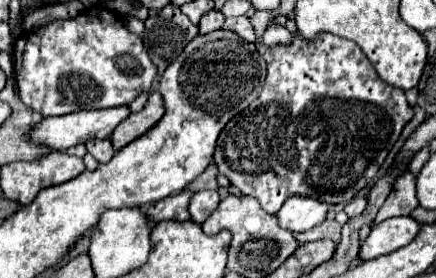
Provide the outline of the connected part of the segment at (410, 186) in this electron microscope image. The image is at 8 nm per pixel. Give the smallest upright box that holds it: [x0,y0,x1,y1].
[372,173,418,225]

